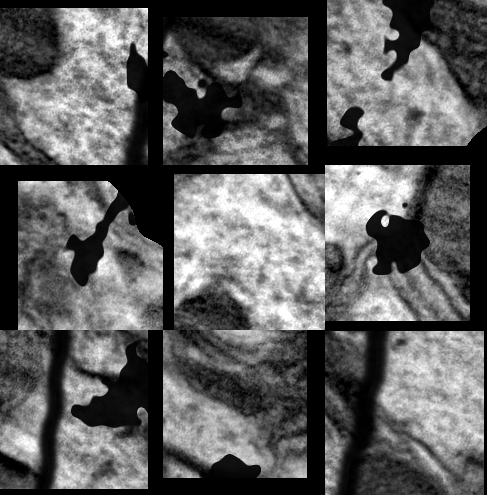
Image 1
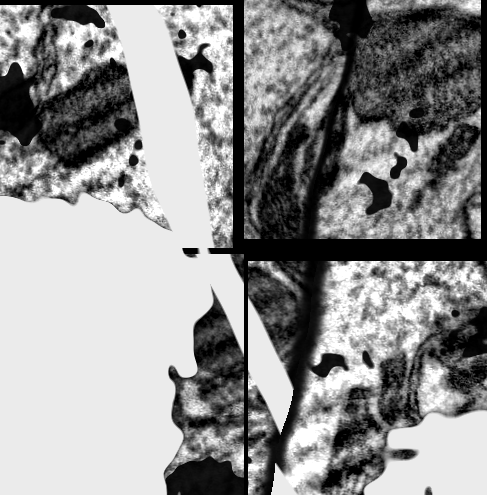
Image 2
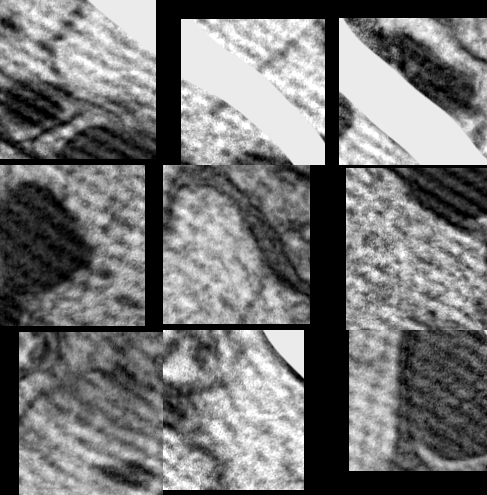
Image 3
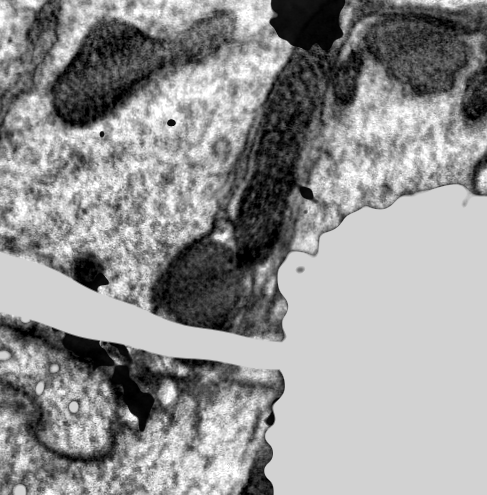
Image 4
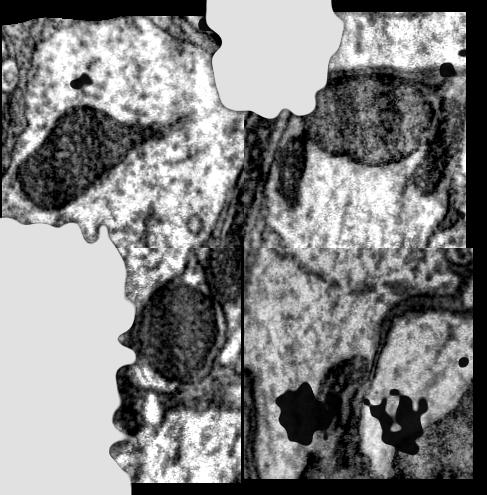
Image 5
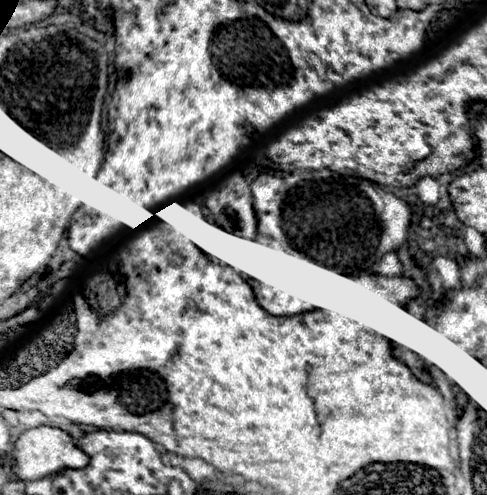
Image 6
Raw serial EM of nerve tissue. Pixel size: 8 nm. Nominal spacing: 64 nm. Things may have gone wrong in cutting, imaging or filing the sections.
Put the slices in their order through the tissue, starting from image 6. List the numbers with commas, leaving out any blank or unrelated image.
6, 3, 2, 1, 5, 4

